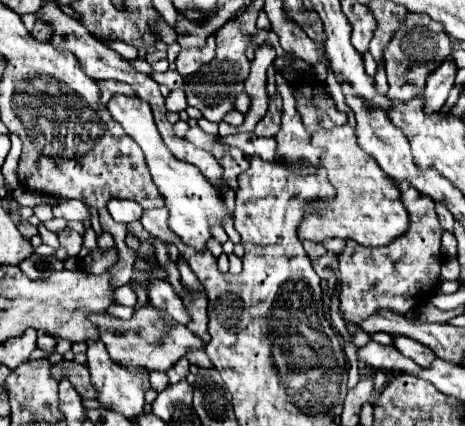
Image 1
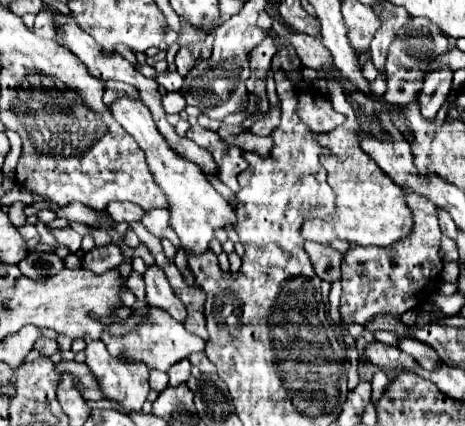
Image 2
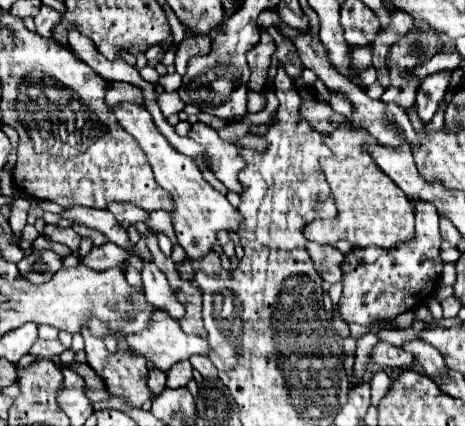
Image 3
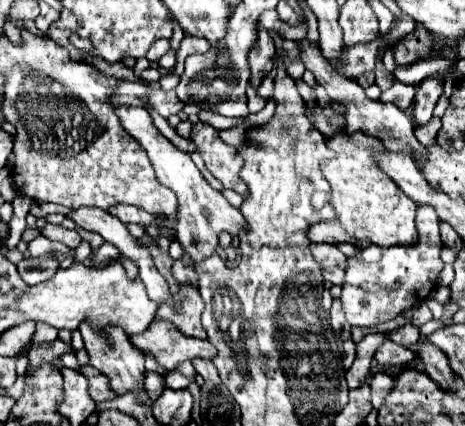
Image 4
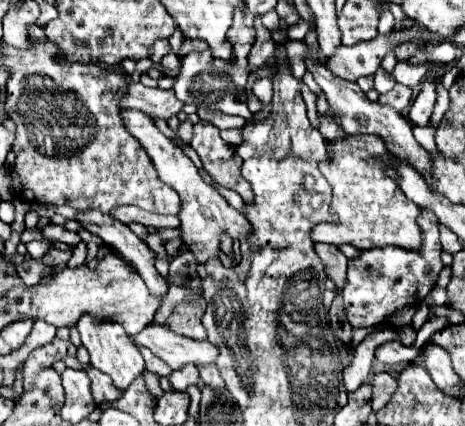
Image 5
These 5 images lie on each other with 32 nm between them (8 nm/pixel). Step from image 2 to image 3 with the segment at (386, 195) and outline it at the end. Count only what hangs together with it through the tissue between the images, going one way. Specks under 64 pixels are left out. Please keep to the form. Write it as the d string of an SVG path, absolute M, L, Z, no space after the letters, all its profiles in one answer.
M332 96L332 109L346 116L348 122L334 130L334 134L324 136L324 144L334 152L332 158L324 160L324 174L332 188L332 196L338 208L336 220L320 222L320 226L308 224L306 238L318 244L334 244L336 240L348 240L352 246L380 246L392 248L398 242L408 242L414 238L414 204L376 168L376 162L370 156L368 144L376 142L366 130L352 128L350 103L341 96Z

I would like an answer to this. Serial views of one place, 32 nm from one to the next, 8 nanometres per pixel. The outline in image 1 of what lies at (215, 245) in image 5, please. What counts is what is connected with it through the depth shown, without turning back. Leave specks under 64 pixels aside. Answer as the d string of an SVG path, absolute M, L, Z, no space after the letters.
M116 94L108 102L108 110L110 110L112 118L116 118L122 124L124 132L130 138L134 138L136 144L142 148L142 152L146 156L146 164L152 174L152 180L160 188L162 196L166 198L166 208L170 210L170 228L180 236L180 240L186 246L194 248L196 252L204 252L206 242L212 238L210 228L220 226L226 218L232 218L232 214L226 208L224 198L202 176L202 172L194 164L182 162L172 152L168 152L164 140L160 140L160 132L158 132L154 120L152 120L152 110L148 108L148 104L144 104L144 100Z

